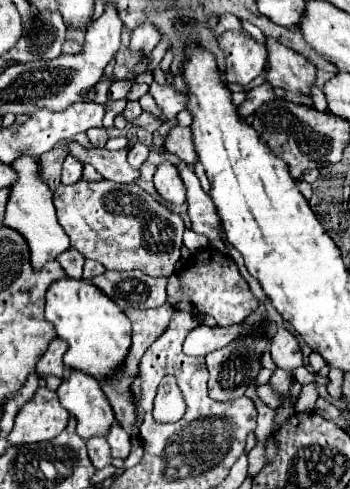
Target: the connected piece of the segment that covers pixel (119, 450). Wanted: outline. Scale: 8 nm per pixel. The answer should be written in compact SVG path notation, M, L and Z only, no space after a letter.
M114 424L108 434L108 444L112 448L112 458L122 458L126 460L130 454L130 436L124 432L122 426Z

